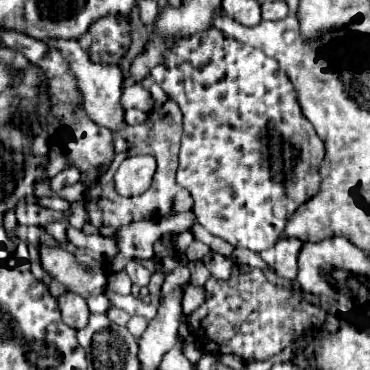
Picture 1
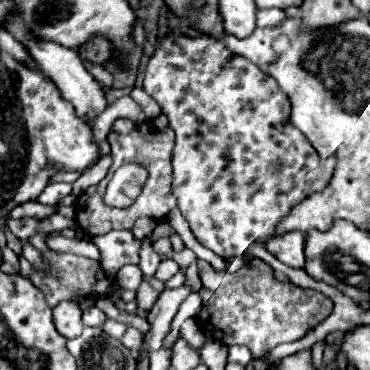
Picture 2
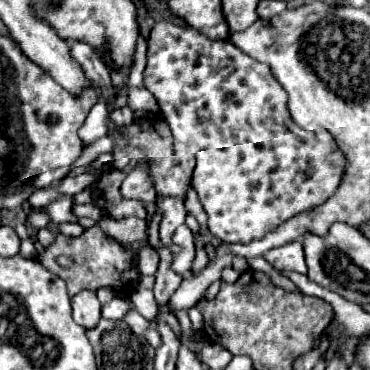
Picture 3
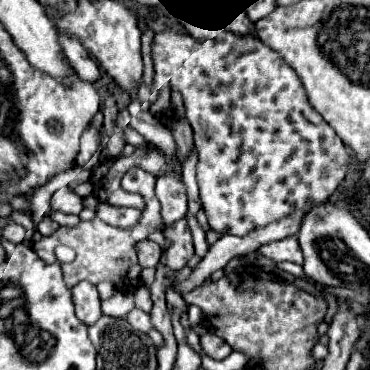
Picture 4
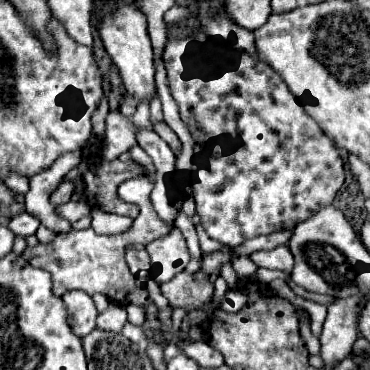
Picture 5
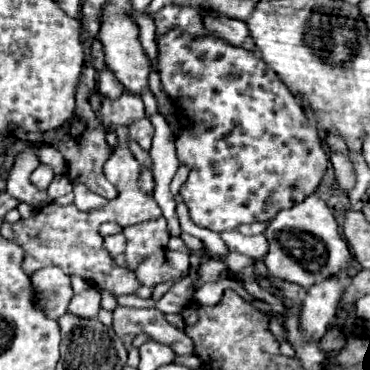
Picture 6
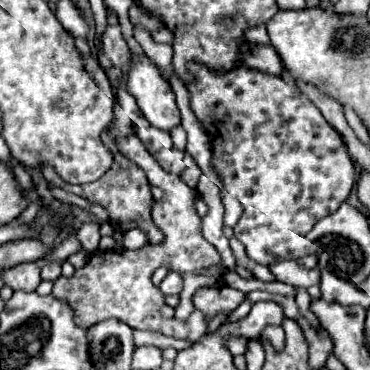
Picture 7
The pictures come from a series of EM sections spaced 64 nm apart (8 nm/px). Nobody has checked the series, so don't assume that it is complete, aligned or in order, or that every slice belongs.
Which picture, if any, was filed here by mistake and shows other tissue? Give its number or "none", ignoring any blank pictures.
none

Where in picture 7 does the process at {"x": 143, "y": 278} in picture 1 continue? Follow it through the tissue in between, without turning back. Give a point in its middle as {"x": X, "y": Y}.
{"x": 173, "y": 285}

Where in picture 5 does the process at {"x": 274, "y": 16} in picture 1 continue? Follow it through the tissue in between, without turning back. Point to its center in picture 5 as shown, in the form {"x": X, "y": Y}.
{"x": 281, "y": 2}

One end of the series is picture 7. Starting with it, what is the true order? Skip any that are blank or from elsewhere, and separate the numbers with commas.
7, 6, 5, 4, 3, 2, 1

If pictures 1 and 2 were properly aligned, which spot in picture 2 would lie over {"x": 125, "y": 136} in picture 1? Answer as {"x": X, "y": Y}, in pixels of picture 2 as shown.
{"x": 117, "y": 145}

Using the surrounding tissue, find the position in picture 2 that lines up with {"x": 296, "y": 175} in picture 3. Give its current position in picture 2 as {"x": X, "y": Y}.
{"x": 278, "y": 186}

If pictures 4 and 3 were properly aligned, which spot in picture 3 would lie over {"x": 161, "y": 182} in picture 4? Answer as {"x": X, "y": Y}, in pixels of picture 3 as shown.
{"x": 163, "y": 189}

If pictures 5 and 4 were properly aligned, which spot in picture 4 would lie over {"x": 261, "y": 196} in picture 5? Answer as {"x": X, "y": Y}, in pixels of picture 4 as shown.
{"x": 269, "y": 187}

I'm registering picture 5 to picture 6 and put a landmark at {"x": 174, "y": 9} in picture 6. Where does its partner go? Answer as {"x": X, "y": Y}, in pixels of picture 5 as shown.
{"x": 185, "y": 25}

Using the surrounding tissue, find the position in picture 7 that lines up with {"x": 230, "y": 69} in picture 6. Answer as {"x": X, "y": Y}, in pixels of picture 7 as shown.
{"x": 250, "y": 87}

